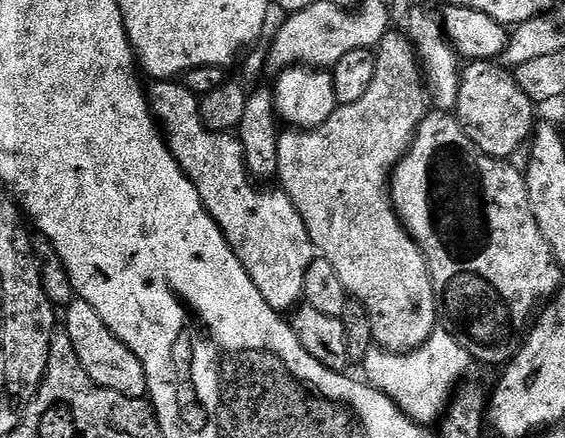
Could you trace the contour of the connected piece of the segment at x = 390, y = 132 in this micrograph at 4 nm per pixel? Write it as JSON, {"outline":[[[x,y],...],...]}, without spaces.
{"outline":[[[397,29],[387,31],[386,35],[378,43],[376,54],[378,57],[376,61],[376,77],[372,77],[372,85],[368,88],[368,93],[364,93],[364,97],[360,97],[360,101],[352,101],[352,105],[339,105],[332,113],[332,117],[328,117],[328,121],[324,121],[324,125],[314,127],[311,131],[286,129],[279,134],[278,173],[276,179],[277,182],[282,182],[279,183],[281,190],[286,192],[287,197],[292,201],[292,205],[296,205],[296,209],[308,229],[308,237],[312,237],[315,252],[321,258],[326,259],[328,265],[332,265],[332,269],[336,269],[337,275],[340,276],[340,283],[344,285],[347,296],[351,300],[362,303],[364,309],[368,309],[368,317],[372,321],[372,333],[374,334],[375,344],[384,348],[385,351],[403,355],[409,351],[420,349],[420,345],[424,345],[424,341],[428,341],[428,337],[432,337],[432,333],[440,323],[438,302],[434,296],[434,282],[430,276],[428,261],[424,257],[422,250],[418,248],[418,242],[402,226],[401,219],[394,212],[394,202],[390,200],[390,176],[394,174],[395,165],[406,156],[411,143],[414,142],[415,135],[418,134],[418,126],[421,125],[422,119],[428,114],[428,91],[424,86],[424,72],[418,61],[418,52],[415,51],[409,34],[402,32],[401,35]]]}

